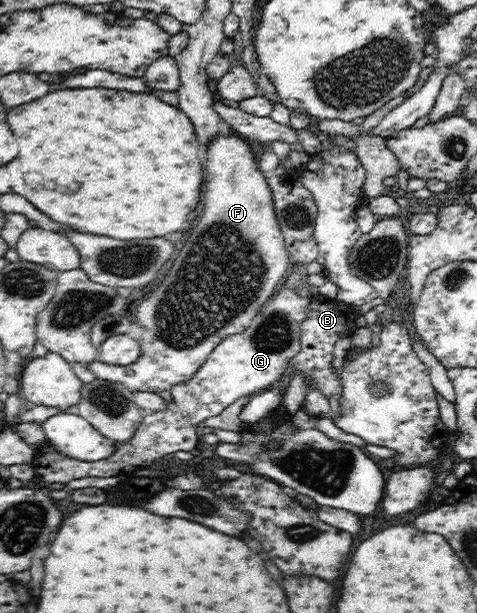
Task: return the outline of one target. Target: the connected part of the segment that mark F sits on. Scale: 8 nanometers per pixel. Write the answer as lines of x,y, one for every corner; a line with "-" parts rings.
227,131
209,142
205,156
208,160
204,162
208,176
202,190
202,216
190,230
180,256
174,260
158,290
143,299
144,302
134,302
138,308
136,322
145,330
138,340
141,346
140,358
125,367
98,360
87,363
87,369
94,373
96,379
121,383
130,391
152,393
186,383
222,339
240,334
249,327
248,322
257,316
262,305
276,292
280,280
285,278
284,274
290,270
291,259
274,213
272,191
266,183
266,174
257,166
250,145
242,137

